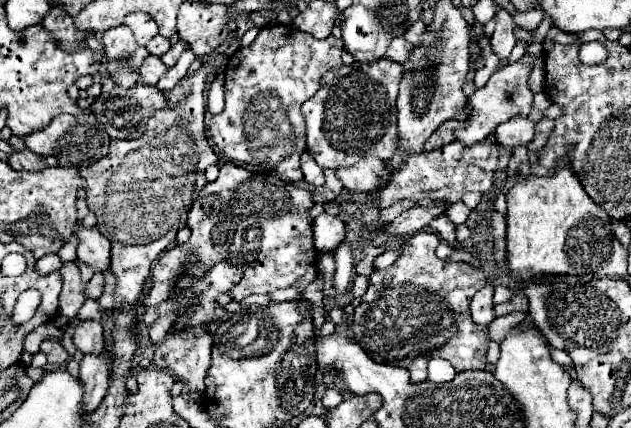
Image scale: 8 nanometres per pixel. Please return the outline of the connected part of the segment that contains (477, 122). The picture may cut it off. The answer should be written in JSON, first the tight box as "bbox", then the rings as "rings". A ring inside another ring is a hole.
{"bbox":[457,56,533,146],"rings":[[[523,56],[519,62],[515,64],[509,64],[497,72],[491,74],[489,82],[485,88],[479,88],[469,100],[467,100],[467,106],[475,112],[471,114],[465,122],[463,122],[463,128],[457,130],[457,140],[463,142],[465,146],[473,146],[473,144],[479,144],[483,142],[485,138],[489,138],[495,128],[515,116],[529,116],[531,108],[533,108],[533,92],[529,90],[529,84],[527,84],[527,76],[531,72],[531,64],[533,64],[533,58],[531,56]]]}

